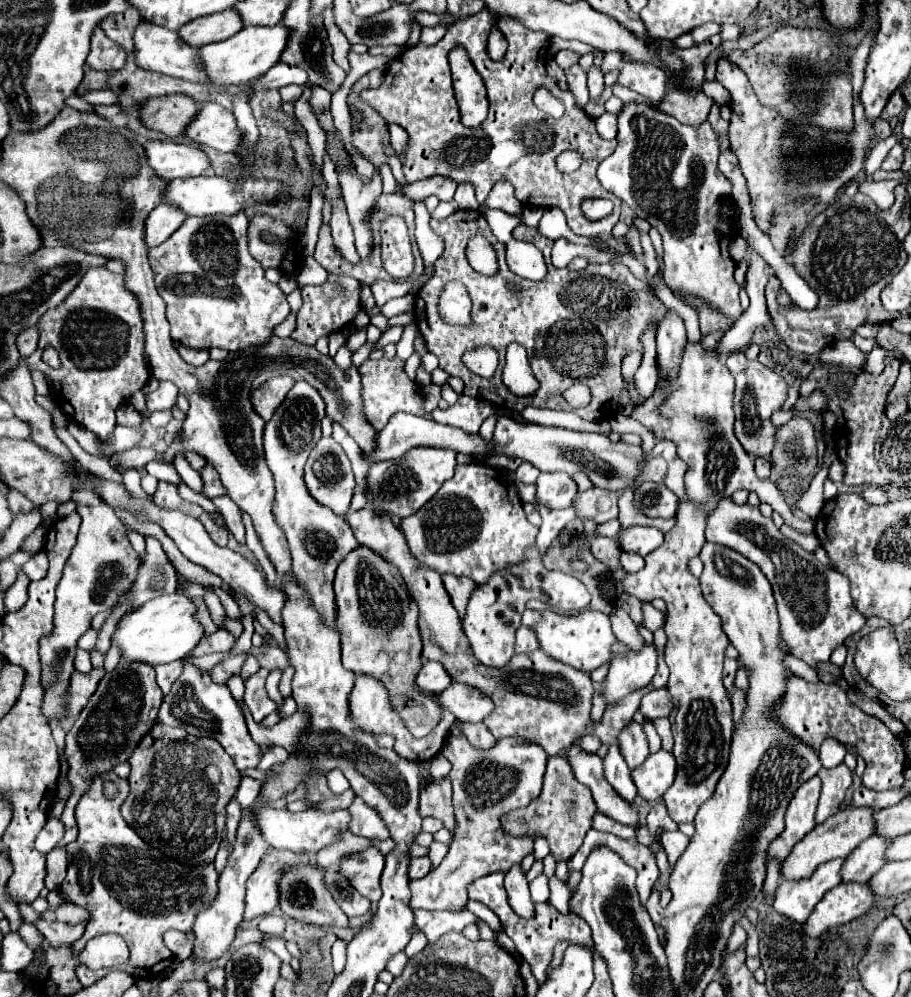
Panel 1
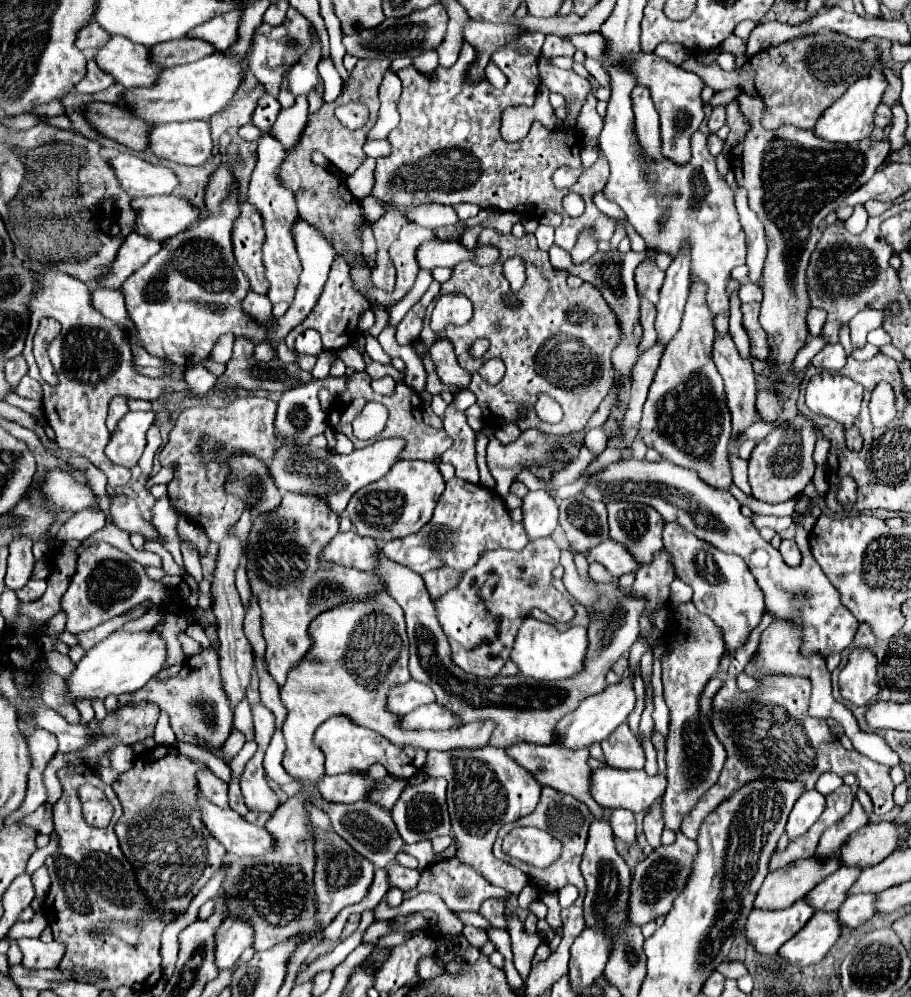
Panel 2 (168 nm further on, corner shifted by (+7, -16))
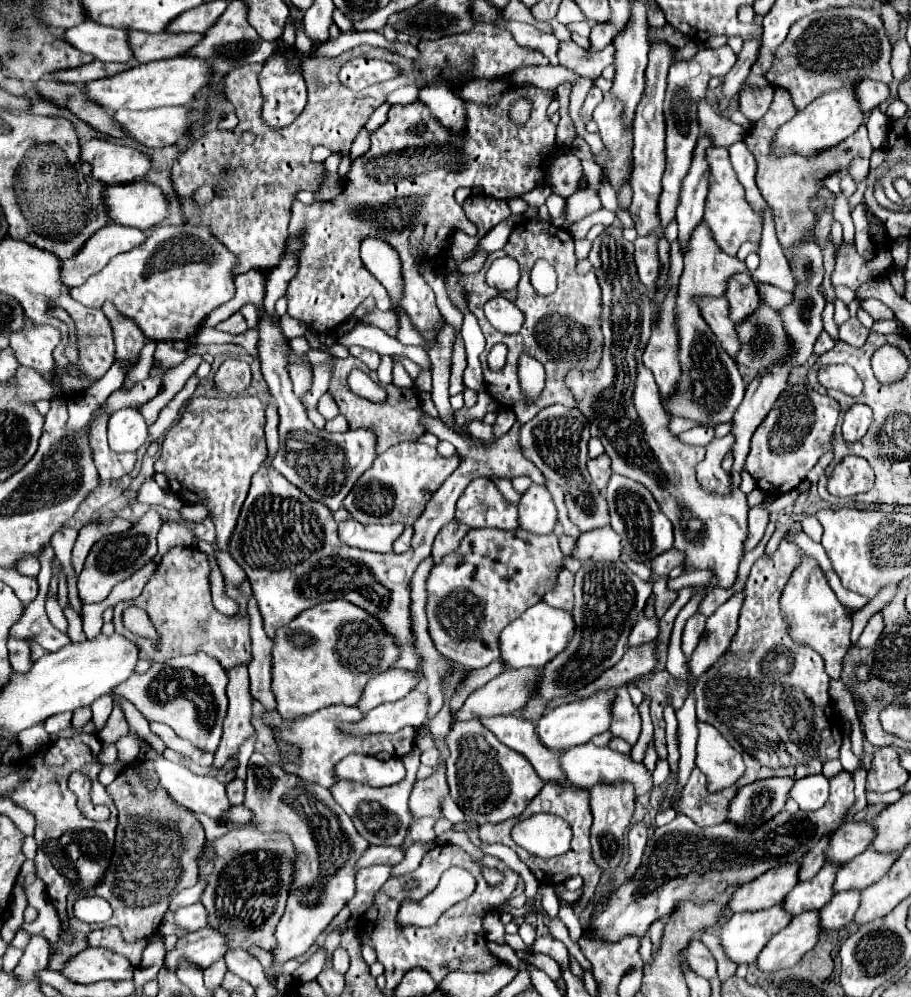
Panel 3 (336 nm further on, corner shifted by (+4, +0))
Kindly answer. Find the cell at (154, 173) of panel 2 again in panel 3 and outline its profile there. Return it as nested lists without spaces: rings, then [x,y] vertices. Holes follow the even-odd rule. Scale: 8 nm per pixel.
[[[108,140],[80,142],[80,158],[92,166],[92,176],[108,186],[136,182],[152,168],[150,158],[140,150]]]

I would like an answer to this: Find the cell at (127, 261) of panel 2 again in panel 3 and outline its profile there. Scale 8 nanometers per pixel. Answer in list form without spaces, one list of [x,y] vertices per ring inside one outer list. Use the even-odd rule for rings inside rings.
[[[108,224],[100,228],[72,258],[62,262],[62,284],[66,284],[68,288],[84,284],[88,276],[100,272],[114,256],[128,252],[144,240],[146,234],[136,228],[126,228],[118,224]]]

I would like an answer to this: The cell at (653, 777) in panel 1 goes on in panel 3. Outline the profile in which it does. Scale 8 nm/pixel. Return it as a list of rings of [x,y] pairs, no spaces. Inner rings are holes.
[[[592,742],[590,744],[582,744],[578,748],[570,748],[566,750],[562,756],[560,756],[560,768],[566,776],[566,780],[574,786],[580,786],[580,788],[592,788],[594,784],[598,782],[604,782],[604,784],[622,784],[622,782],[630,782],[634,784],[636,788],[636,796],[642,796],[646,794],[650,788],[652,788],[652,776],[650,772],[646,770],[644,764],[636,764],[632,762],[630,756],[624,756],[620,752],[614,752],[610,748],[600,748],[600,746],[594,746]]]

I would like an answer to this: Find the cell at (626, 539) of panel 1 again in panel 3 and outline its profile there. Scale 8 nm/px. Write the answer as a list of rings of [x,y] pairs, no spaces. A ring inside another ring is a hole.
[[[598,528],[594,532],[584,532],[576,540],[576,548],[566,558],[576,558],[580,562],[594,560],[594,562],[612,562],[618,560],[622,554],[620,536],[610,528]]]

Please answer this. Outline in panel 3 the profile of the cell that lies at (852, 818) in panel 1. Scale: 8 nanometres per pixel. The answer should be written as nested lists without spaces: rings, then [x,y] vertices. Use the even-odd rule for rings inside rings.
[[[784,864],[764,872],[756,880],[736,888],[728,902],[728,910],[736,912],[756,912],[772,908],[774,904],[782,904],[786,894],[798,884],[798,864]]]

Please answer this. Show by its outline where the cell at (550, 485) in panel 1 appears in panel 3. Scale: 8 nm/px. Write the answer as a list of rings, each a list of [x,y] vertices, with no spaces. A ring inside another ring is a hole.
[[[532,484],[518,502],[518,526],[534,534],[550,534],[556,526],[556,506],[546,486]]]

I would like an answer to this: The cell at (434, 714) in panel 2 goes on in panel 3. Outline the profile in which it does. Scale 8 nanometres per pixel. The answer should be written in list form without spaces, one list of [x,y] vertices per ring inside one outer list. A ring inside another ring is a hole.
[[[412,690],[408,696],[396,702],[386,702],[368,714],[358,724],[342,724],[342,732],[354,736],[390,734],[404,726],[422,726],[428,718],[428,696],[420,690]]]

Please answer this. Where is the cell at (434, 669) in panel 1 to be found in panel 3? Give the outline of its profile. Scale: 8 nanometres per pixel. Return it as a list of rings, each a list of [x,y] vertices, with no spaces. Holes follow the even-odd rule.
[[[390,668],[390,672],[382,672],[368,680],[362,692],[362,700],[356,706],[360,712],[368,712],[384,702],[400,700],[418,686],[418,680],[422,680],[420,674]]]

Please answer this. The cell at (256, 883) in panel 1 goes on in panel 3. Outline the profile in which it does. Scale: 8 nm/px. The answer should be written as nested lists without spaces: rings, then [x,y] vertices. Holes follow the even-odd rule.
[[[206,926],[198,932],[178,938],[174,950],[166,952],[164,962],[168,966],[168,972],[176,972],[180,960],[192,962],[200,968],[208,968],[214,960],[222,956],[222,952],[226,952],[226,938]]]

